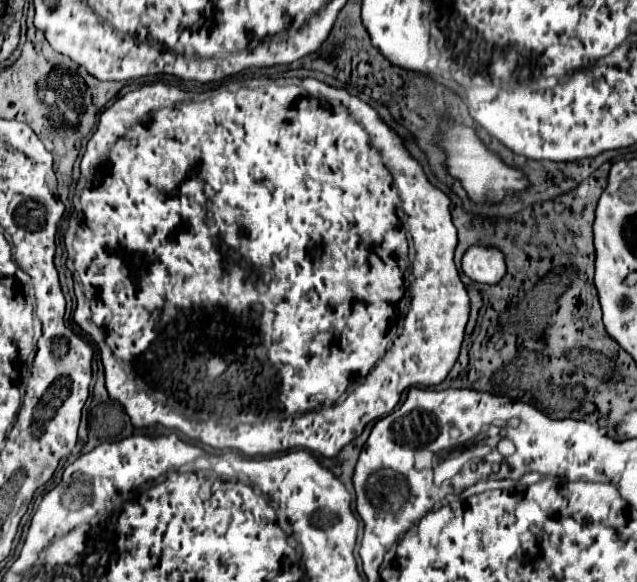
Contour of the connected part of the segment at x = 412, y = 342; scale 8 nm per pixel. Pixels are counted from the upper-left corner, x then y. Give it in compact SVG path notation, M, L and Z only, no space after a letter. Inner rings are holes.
M244 76L241 80L228 81L203 92L186 91L177 85L164 84L164 82L146 84L146 86L140 86L132 90L132 92L124 94L110 108L106 108L100 114L96 132L92 134L92 138L86 144L86 152L82 156L82 162L80 162L80 180L78 180L75 194L71 198L73 207L71 217L79 222L84 220L82 226L78 228L74 244L72 244L74 252L76 252L76 256L74 256L74 274L80 278L80 280L76 278L74 281L77 306L73 312L73 320L90 336L97 346L100 358L102 358L102 364L104 364L108 396L112 400L118 400L124 406L124 410L130 416L130 422L132 422L134 428L164 426L164 428L178 430L178 432L186 434L190 440L212 446L216 450L236 450L236 452L242 452L246 456L274 454L274 452L284 452L284 450L290 450L290 448L308 448L310 452L316 452L320 456L334 458L348 442L352 442L364 430L364 426L368 422L378 420L384 414L390 414L394 410L394 406L400 402L400 396L402 396L402 392L406 388L442 384L444 378L448 376L448 372L452 370L452 366L458 360L462 338L464 338L464 328L466 328L468 316L470 316L470 298L468 298L466 286L462 284L460 274L458 274L456 264L454 264L454 248L456 248L458 240L456 240L456 228L454 228L452 216L450 216L450 198L442 190L438 190L436 186L430 184L430 180L426 178L426 174L424 174L422 166L418 164L418 160L410 156L410 152L408 152L408 148L404 144L404 138L396 136L396 132L378 116L378 112L372 106L368 106L366 102L362 102L360 98L348 94L342 88L334 88L334 86L318 82L314 78L304 78L300 82L295 80L296 78L281 76L253 76L251 78ZM408 228L410 228L410 234L412 234L412 240L414 240L414 250L416 250L416 258L414 258L412 266L410 266L410 258L408 258L408 238L406 238ZM214 366L218 368L218 376L208 376Z

